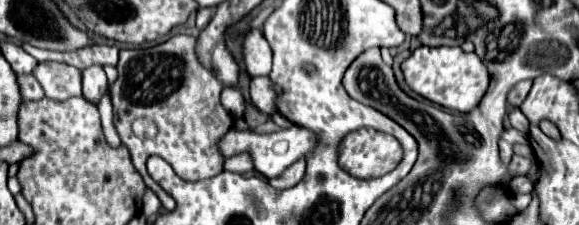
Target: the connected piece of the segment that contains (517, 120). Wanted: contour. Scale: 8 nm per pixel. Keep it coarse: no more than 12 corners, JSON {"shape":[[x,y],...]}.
{"shape":[[519,108],[509,112],[509,122],[523,134],[529,132],[527,120]]}

